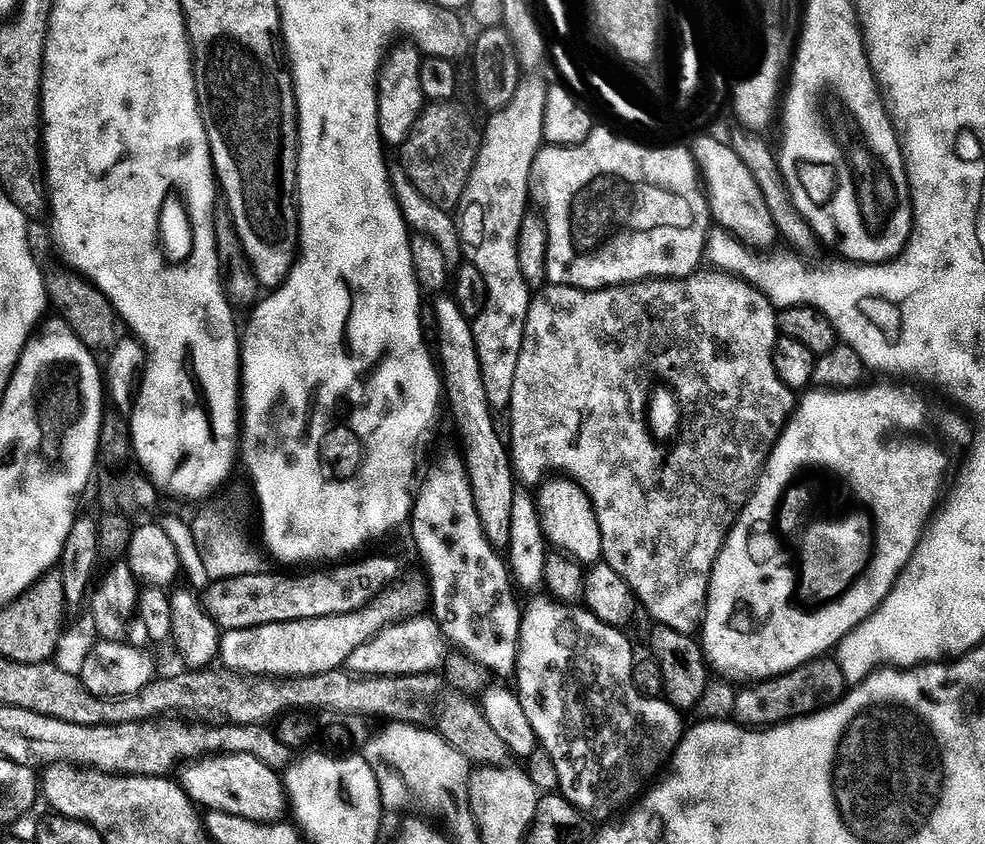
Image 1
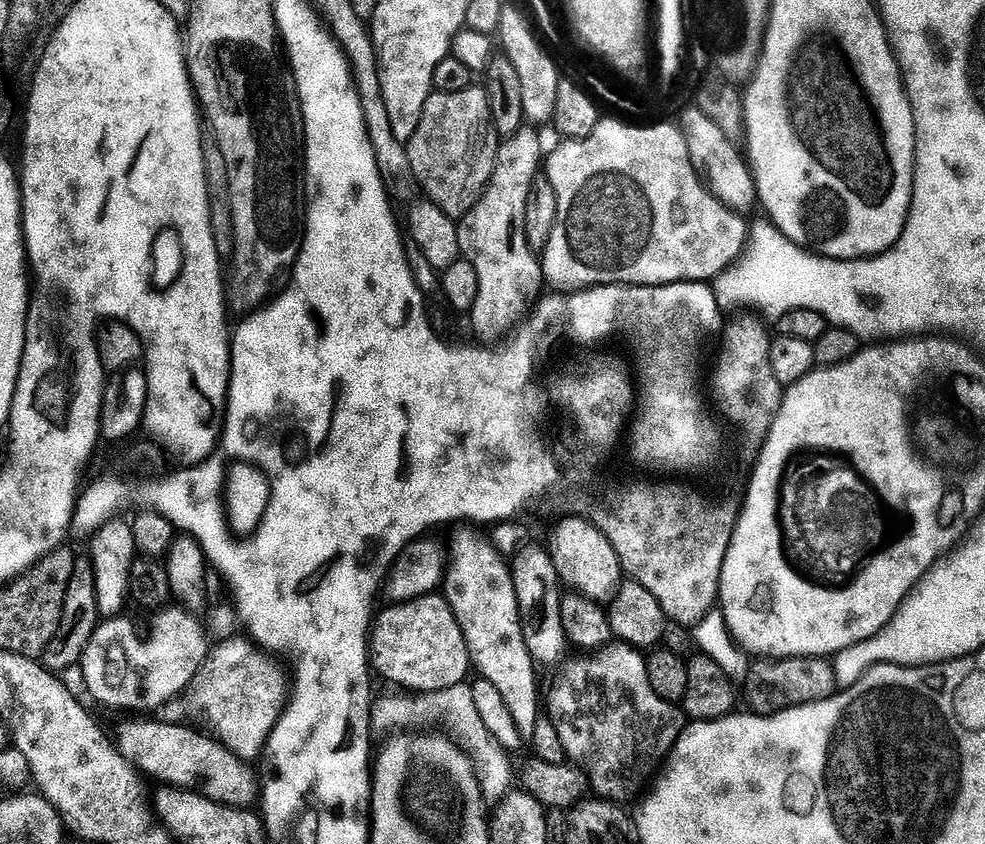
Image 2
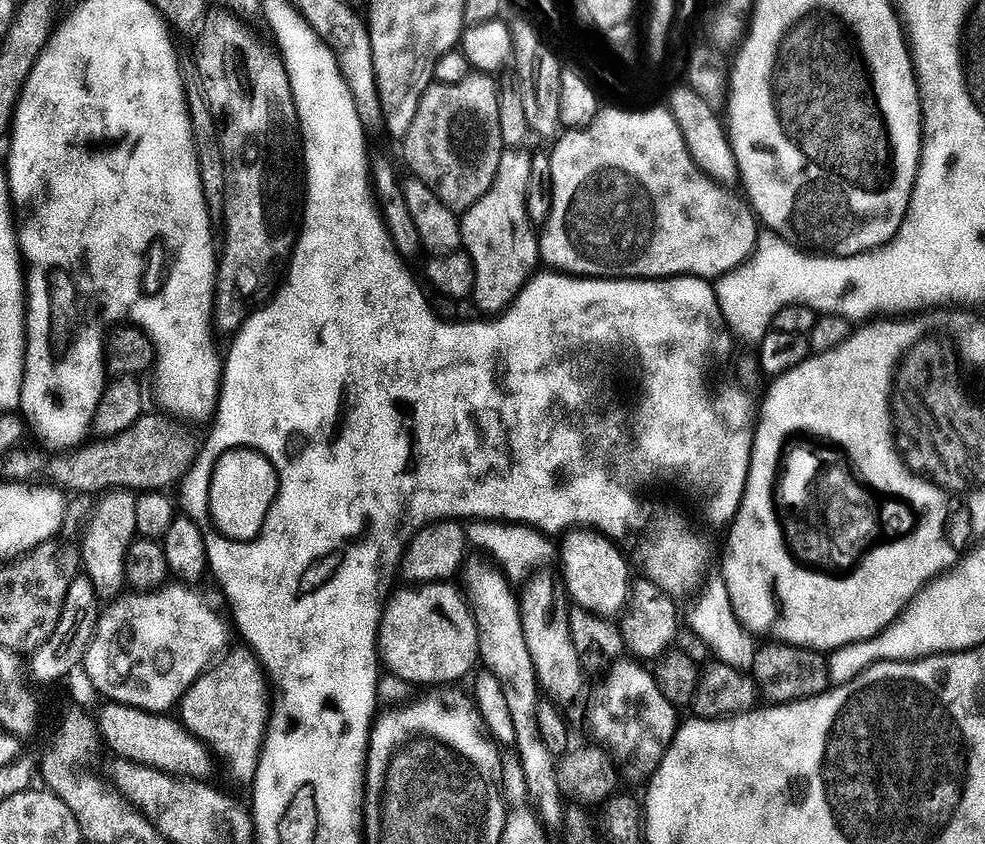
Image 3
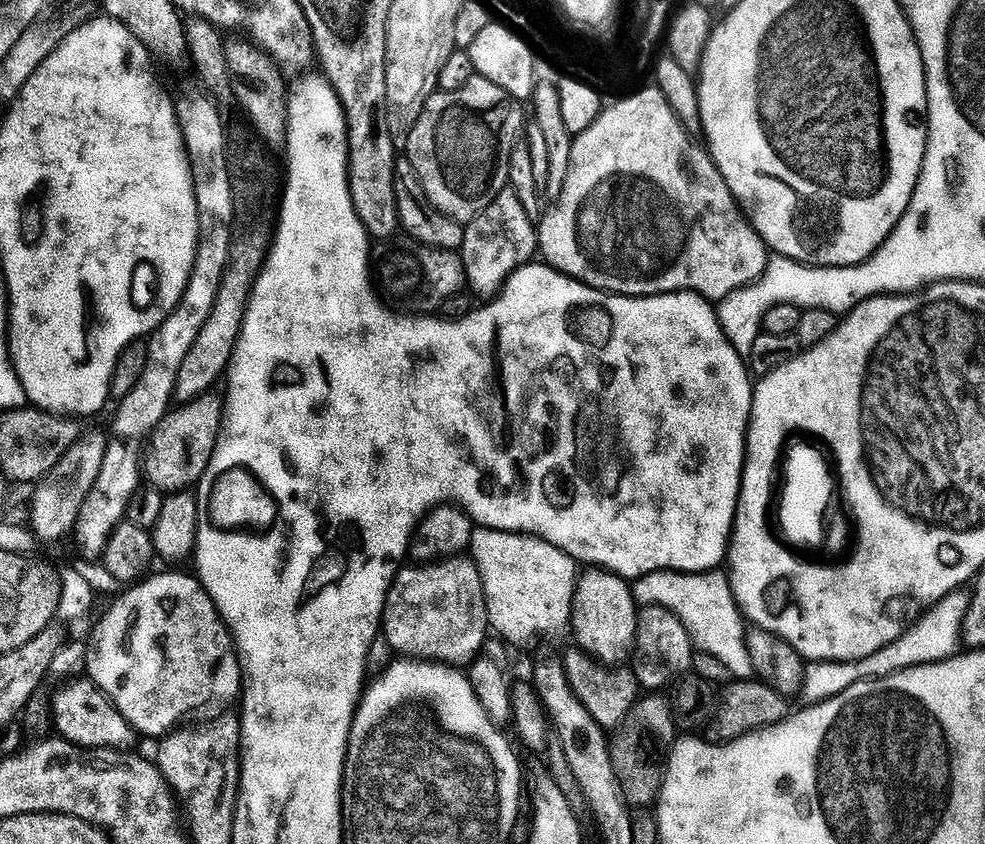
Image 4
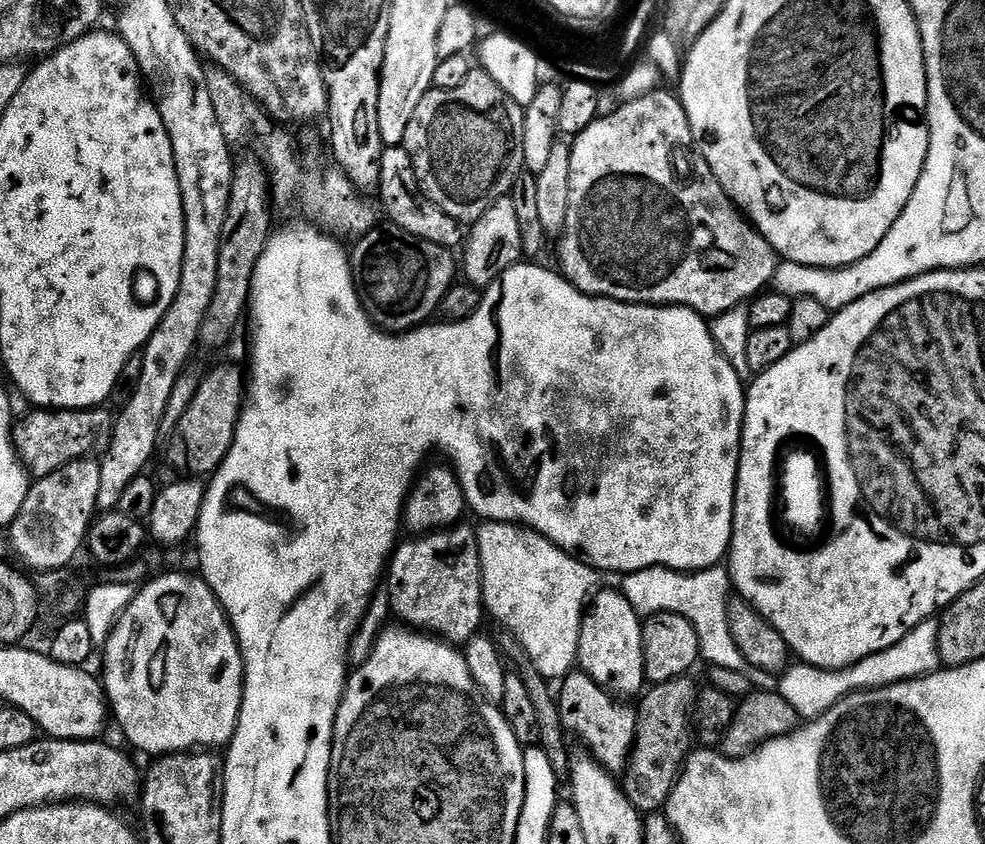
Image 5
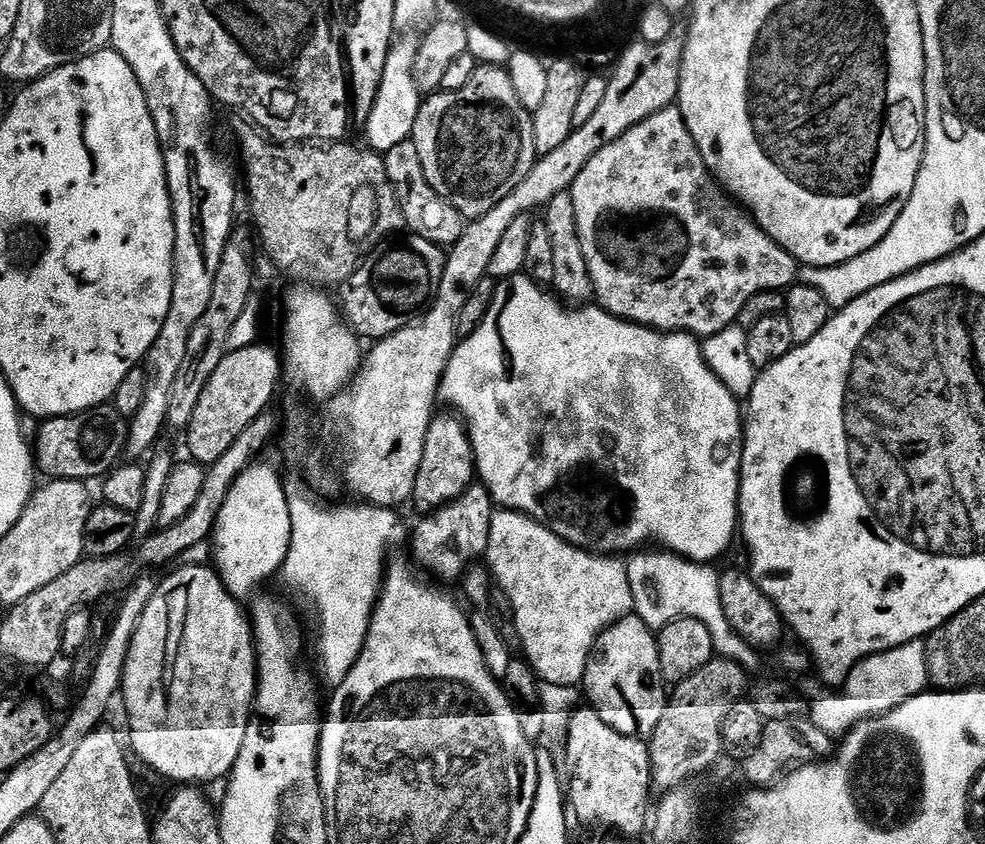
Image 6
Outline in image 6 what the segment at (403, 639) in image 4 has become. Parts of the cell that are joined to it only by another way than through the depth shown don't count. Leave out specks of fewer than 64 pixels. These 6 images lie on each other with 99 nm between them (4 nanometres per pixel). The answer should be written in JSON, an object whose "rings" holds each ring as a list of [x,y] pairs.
{"rings":[[[483,486],[468,488],[457,500],[451,500],[436,512],[429,512],[412,532],[412,552],[421,569],[429,568],[444,580],[459,581],[470,564],[479,561],[488,550],[488,531],[494,505],[492,496]]]}

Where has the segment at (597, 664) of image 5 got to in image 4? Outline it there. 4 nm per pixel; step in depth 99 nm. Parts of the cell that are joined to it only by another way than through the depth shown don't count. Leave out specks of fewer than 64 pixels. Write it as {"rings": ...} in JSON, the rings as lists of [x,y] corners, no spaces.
{"rings":[[[588,570],[576,581],[576,598],[572,601],[571,631],[576,631],[576,636],[581,640],[583,647],[595,650],[597,653],[608,652],[615,644],[631,645],[636,638],[636,617],[638,615],[638,603],[633,596],[633,589],[629,581],[623,576],[607,570]]]}

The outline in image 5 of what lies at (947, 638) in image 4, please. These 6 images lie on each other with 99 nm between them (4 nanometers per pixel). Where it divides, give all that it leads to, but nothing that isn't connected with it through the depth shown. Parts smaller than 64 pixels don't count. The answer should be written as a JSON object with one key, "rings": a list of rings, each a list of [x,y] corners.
{"rings":[[[935,619],[925,620],[913,628],[906,638],[890,646],[885,652],[859,660],[851,668],[826,671],[812,665],[792,666],[779,679],[779,694],[794,707],[802,720],[816,719],[829,712],[838,701],[855,692],[869,692],[871,688],[885,688],[903,680],[915,680],[917,676],[927,676],[941,667],[940,625]]]}

